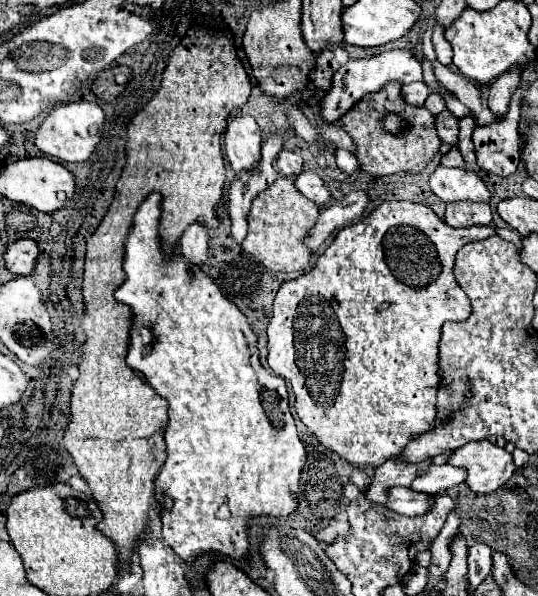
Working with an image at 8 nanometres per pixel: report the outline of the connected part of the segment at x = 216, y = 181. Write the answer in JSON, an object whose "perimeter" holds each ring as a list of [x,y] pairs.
{"perimeter":[[[193,27],[175,51],[169,55],[167,69],[163,73],[163,83],[157,95],[133,117],[127,127],[127,165],[117,183],[113,203],[95,229],[95,233],[87,241],[85,255],[85,275],[83,275],[83,297],[85,297],[85,319],[83,329],[87,333],[87,343],[83,347],[83,359],[79,363],[79,379],[71,391],[71,421],[65,433],[65,447],[75,459],[81,475],[93,491],[93,497],[99,501],[103,509],[103,521],[97,525],[107,537],[115,541],[119,549],[121,563],[129,563],[129,547],[139,535],[147,529],[149,523],[149,503],[153,497],[153,481],[159,469],[165,463],[165,443],[163,443],[163,427],[167,425],[167,403],[159,399],[153,387],[135,375],[131,367],[127,367],[125,357],[129,351],[129,333],[131,333],[131,307],[119,303],[113,293],[123,285],[123,251],[129,229],[133,227],[133,215],[137,207],[143,203],[143,197],[157,191],[161,193],[161,219],[159,219],[159,239],[161,251],[171,255],[177,247],[177,241],[191,223],[203,223],[207,229],[217,229],[221,225],[217,207],[223,201],[223,185],[225,185],[225,165],[221,157],[221,135],[227,127],[227,119],[231,111],[243,107],[251,93],[251,83],[247,73],[237,57],[237,49],[233,45],[233,35],[225,33],[219,37],[215,31],[207,31],[203,27]]]}

